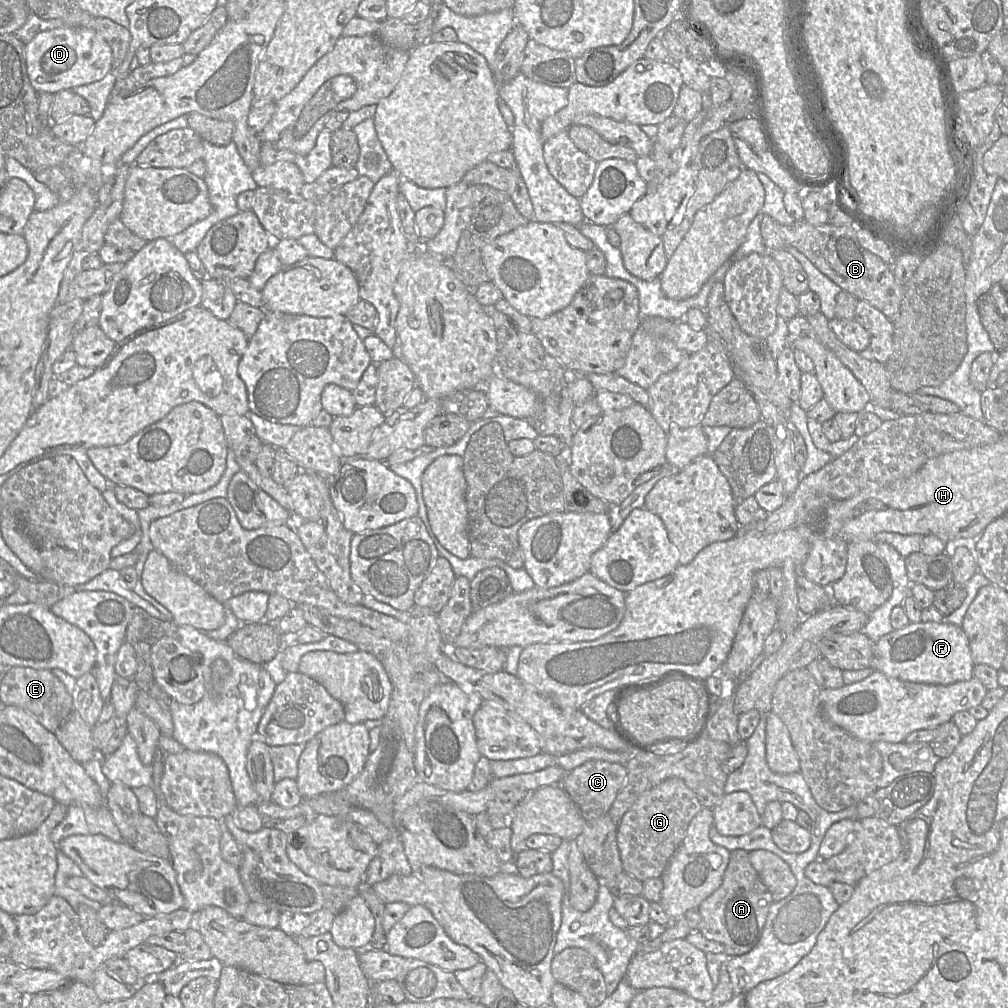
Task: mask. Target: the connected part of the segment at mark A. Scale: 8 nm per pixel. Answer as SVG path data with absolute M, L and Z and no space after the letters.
M732 850L722 884L698 907L701 915L699 931L705 938L722 944L723 953L729 957L746 954L758 943L773 903L772 894L750 862L749 852Z

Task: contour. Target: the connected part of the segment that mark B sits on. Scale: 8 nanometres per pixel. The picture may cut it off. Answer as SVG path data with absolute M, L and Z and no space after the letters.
M768 215L760 223L761 235L768 250L794 247L803 253L823 274L859 300L867 301L892 322L896 320L903 299L903 286L898 284L893 266L861 246L856 227L834 226L829 223L812 225L805 220L782 225Z

